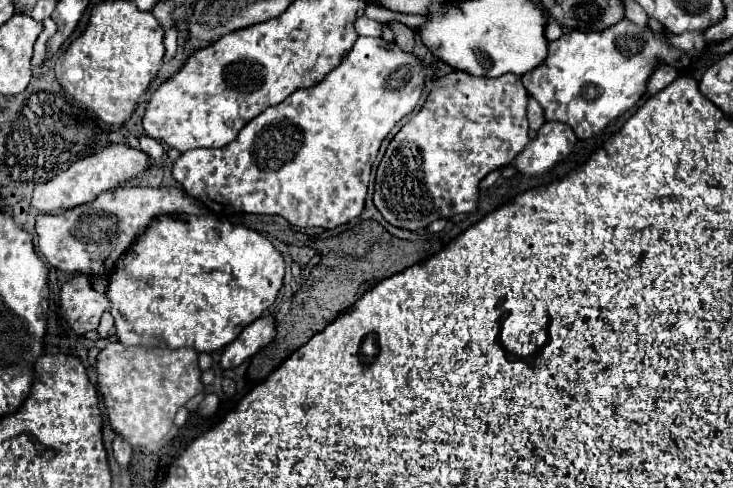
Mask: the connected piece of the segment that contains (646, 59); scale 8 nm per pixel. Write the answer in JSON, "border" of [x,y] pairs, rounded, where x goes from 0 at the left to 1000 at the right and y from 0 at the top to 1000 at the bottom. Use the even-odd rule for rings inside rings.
{"border":[[[849,37],[849,45],[819,66],[791,70],[786,61],[767,70],[750,86],[745,123],[712,156],[712,168],[742,221],[745,246],[775,254],[797,287],[819,275],[832,246],[854,234],[879,197],[881,168],[898,127],[925,135],[928,119],[952,90],[960,90],[958,66],[914,70],[911,61],[873,61],[865,45]]]}

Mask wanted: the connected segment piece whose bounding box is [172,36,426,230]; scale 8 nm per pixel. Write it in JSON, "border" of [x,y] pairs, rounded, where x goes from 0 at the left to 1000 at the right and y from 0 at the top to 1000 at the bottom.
{"border":[[[491,74],[483,90],[483,98],[475,107],[475,115],[467,123],[467,135],[461,135],[461,143],[453,143],[434,176],[426,176],[420,184],[404,184],[398,197],[393,197],[387,209],[363,221],[352,242],[347,242],[344,250],[338,250],[327,275],[319,283],[319,291],[303,299],[303,307],[259,307],[251,311],[235,344],[235,361],[240,373],[248,377],[248,385],[254,389],[254,398],[259,398],[262,406],[273,410],[284,430],[295,434],[295,418],[300,422],[317,422],[325,434],[338,434],[338,439],[379,439],[385,447],[390,447],[396,459],[409,463],[409,467],[461,467],[475,459],[480,447],[488,447],[497,430],[497,406],[499,406],[499,389],[502,389],[502,365],[505,365],[505,344],[508,332],[516,316],[516,303],[521,295],[521,287],[529,279],[529,270],[551,242],[557,238],[565,217],[573,205],[573,193],[578,184],[578,160],[581,160],[581,135],[565,115],[565,111],[554,111],[548,107],[540,90],[529,90],[524,78],[497,78]]]}

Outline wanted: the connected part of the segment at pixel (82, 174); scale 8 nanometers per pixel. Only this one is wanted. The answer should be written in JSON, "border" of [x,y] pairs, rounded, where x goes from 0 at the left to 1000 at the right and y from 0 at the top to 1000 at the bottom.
{"border":[[[153,295],[128,320],[106,328],[101,340],[95,340],[90,352],[79,357],[68,373],[49,381],[46,402],[44,402],[44,422],[55,434],[74,434],[79,426],[101,426],[115,414],[126,414],[134,398],[145,389],[156,389],[164,373],[194,357],[199,344],[202,344],[202,320],[196,311],[180,307],[166,295],[161,299]]]}

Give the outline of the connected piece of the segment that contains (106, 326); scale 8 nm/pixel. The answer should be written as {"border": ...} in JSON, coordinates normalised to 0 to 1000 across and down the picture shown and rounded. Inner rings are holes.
{"border":[[[142,639],[142,648],[139,648],[139,660],[136,660],[136,668],[134,668],[134,693],[136,693],[136,697],[147,693],[147,689],[150,689],[150,680],[153,680],[153,672],[156,672],[153,643],[150,643],[150,639]]]}

